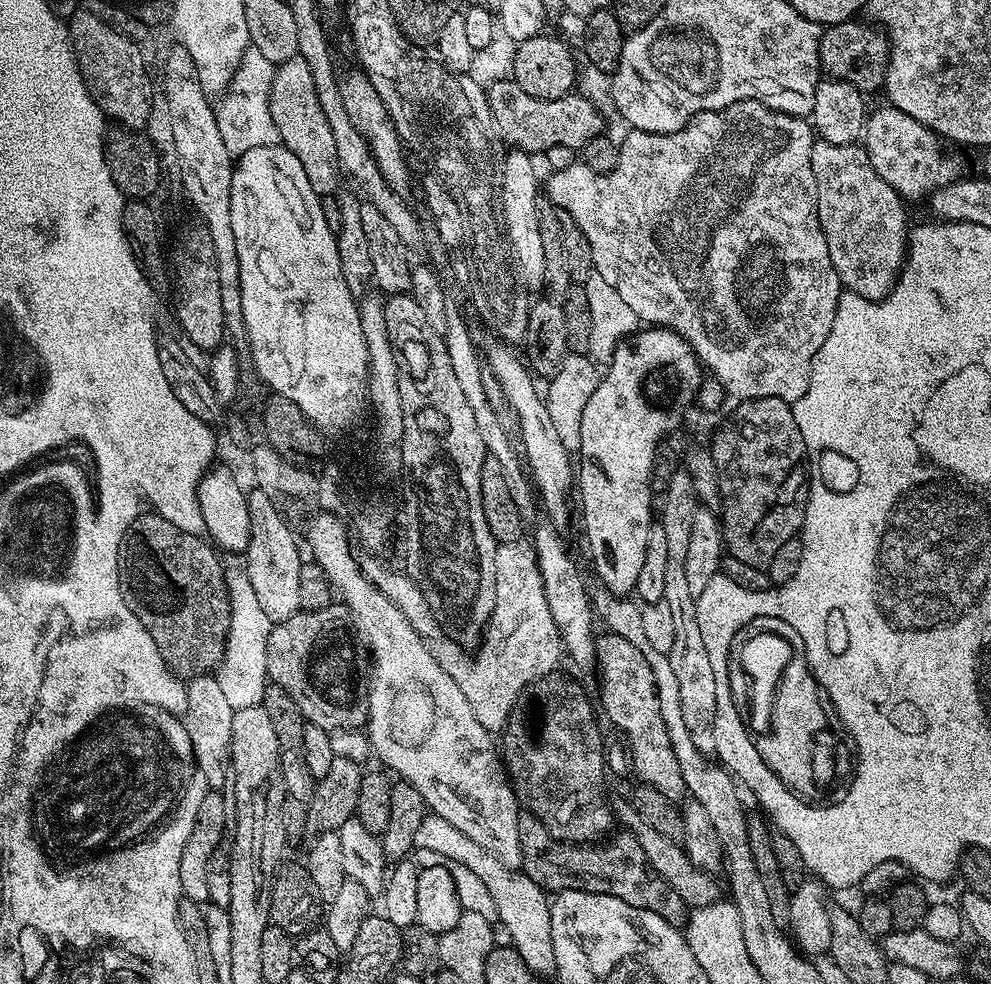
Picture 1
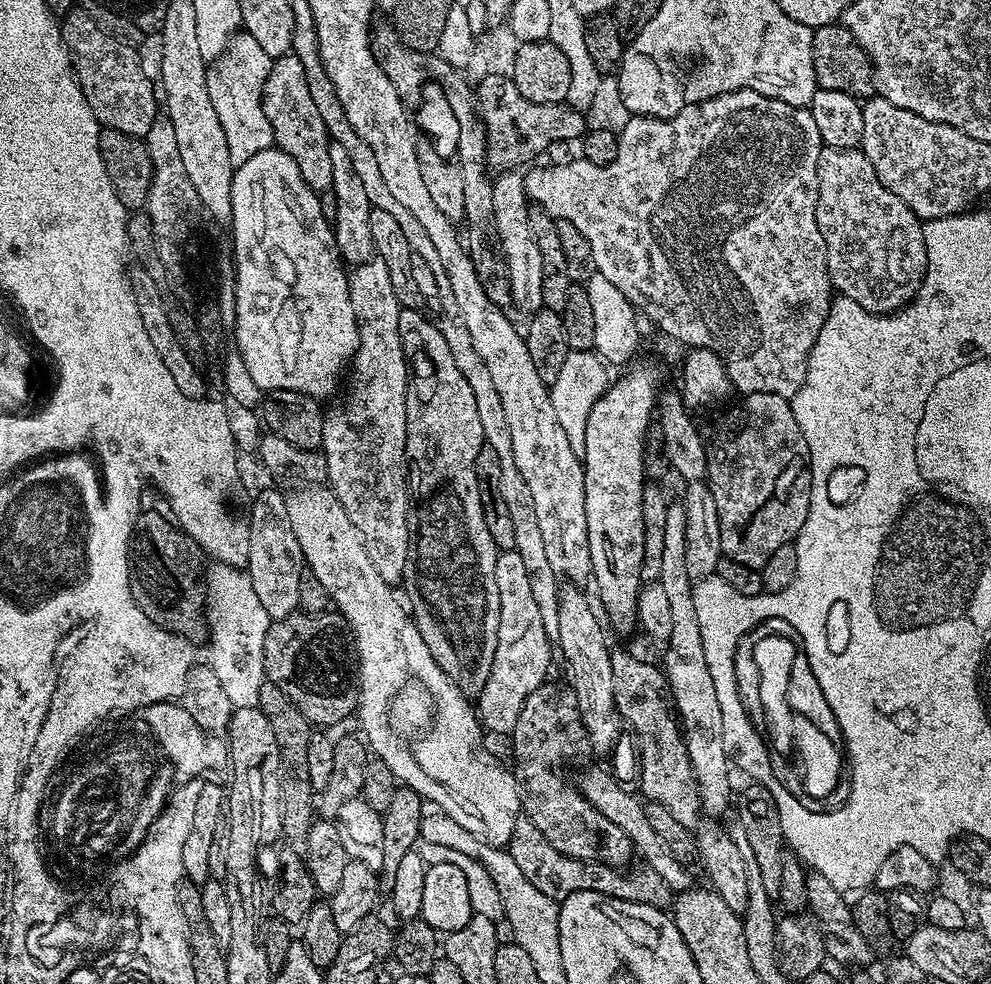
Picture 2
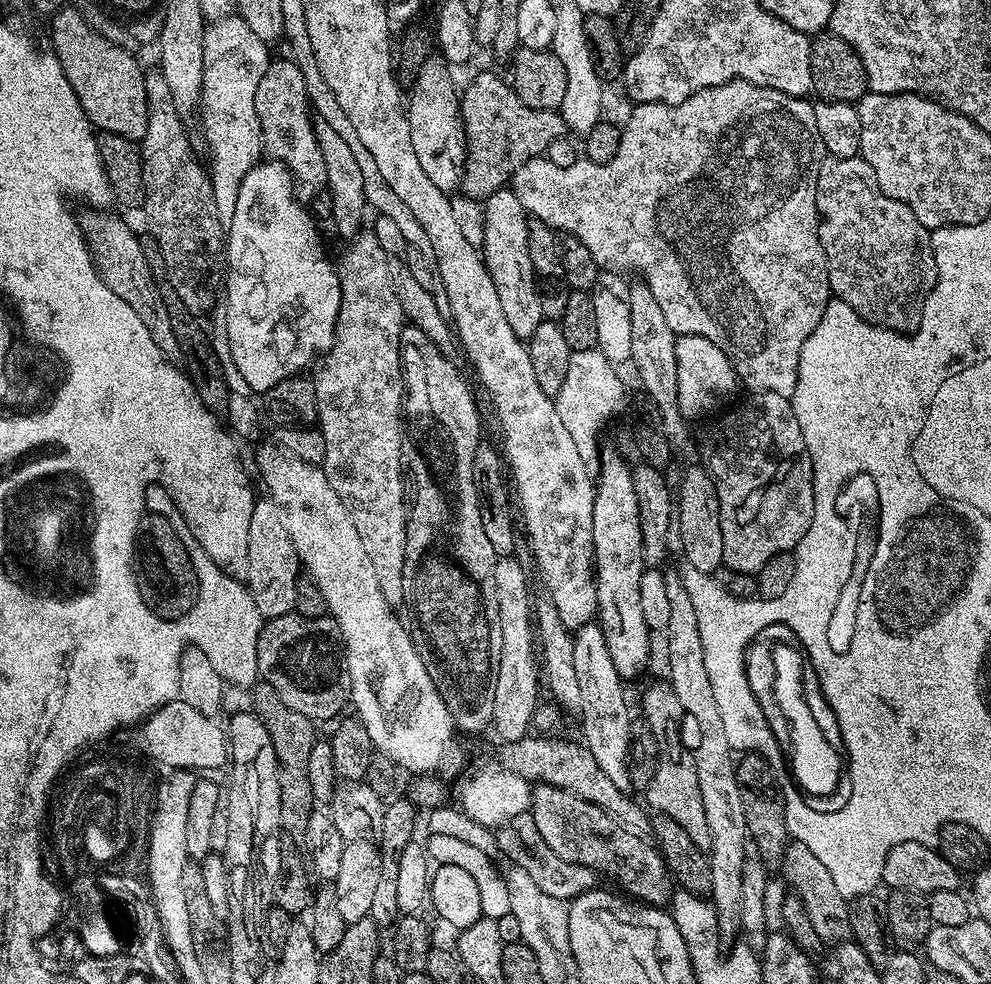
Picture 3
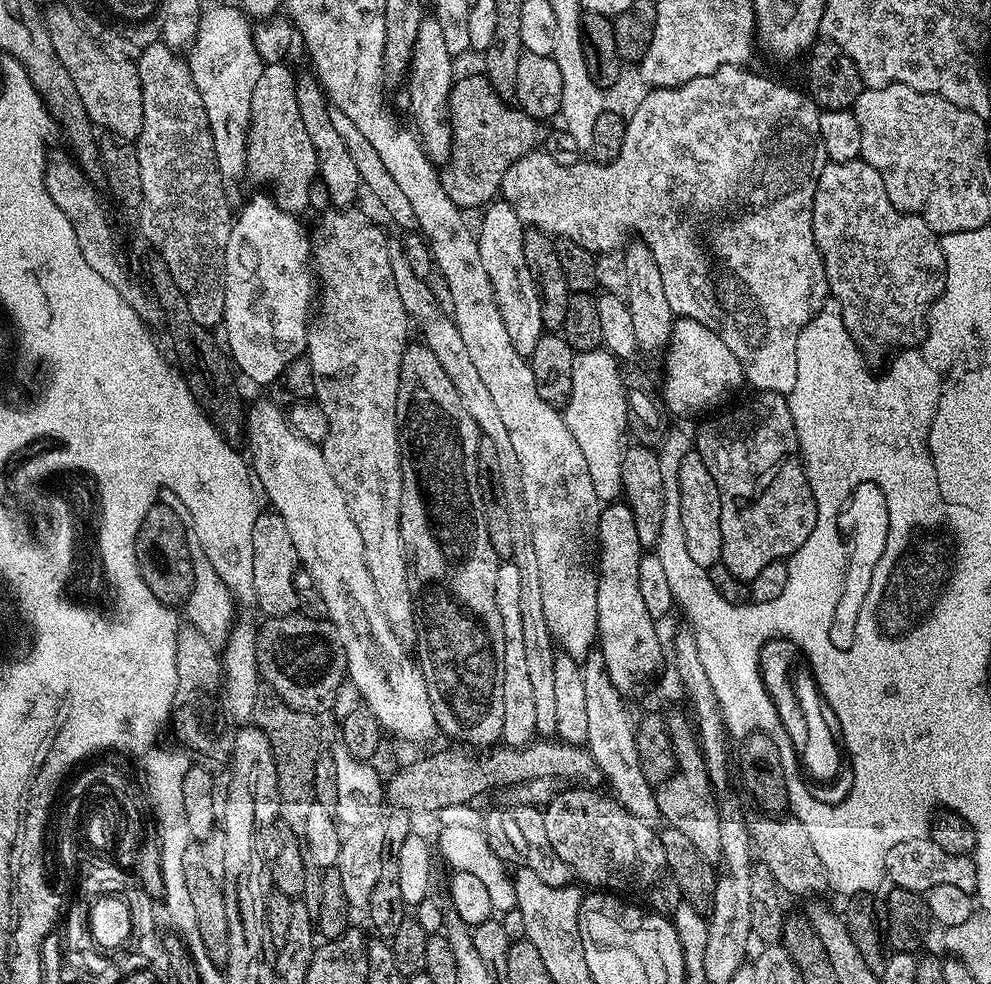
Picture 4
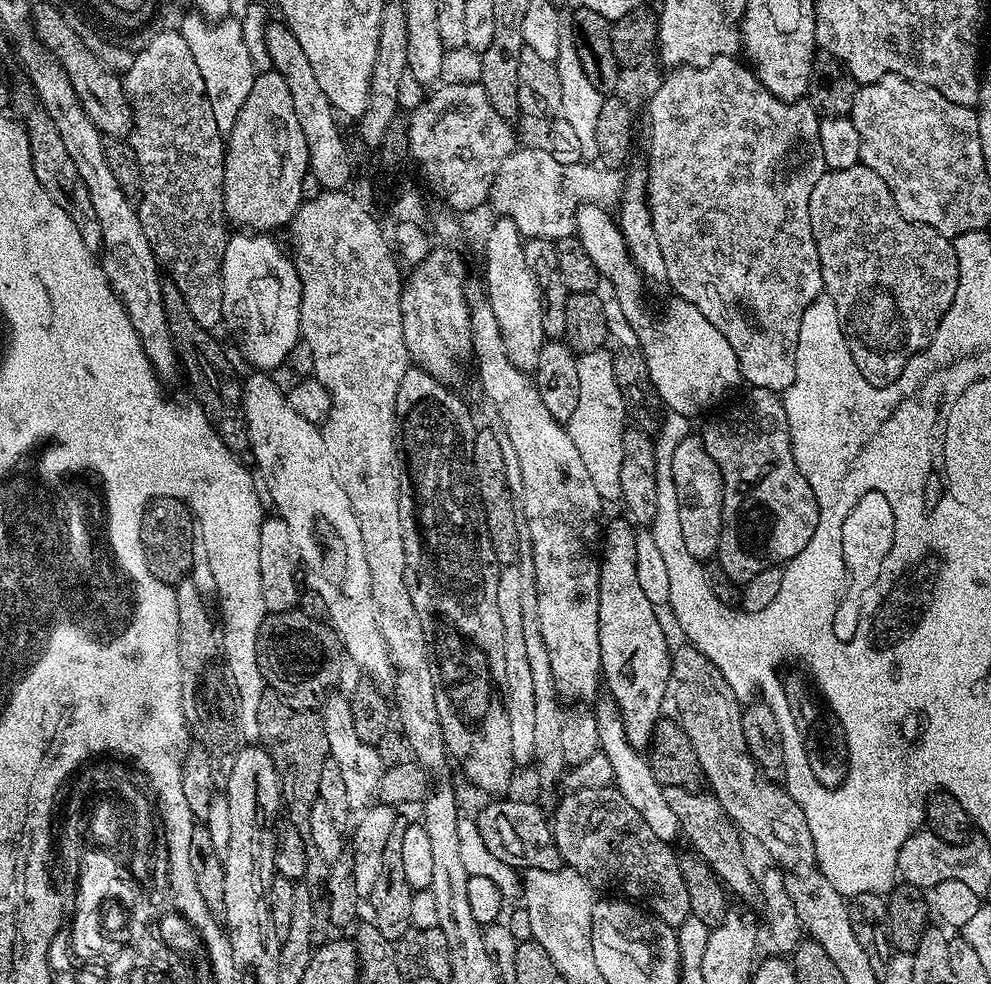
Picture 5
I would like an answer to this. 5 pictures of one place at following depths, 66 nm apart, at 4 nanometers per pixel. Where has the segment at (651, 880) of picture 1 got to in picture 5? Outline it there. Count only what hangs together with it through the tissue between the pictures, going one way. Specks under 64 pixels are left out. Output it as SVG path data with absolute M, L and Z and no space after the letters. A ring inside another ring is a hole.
M496 798L480 813L474 816L478 826L478 834L482 834L482 842L486 842L486 850L506 862L506 866L523 870L537 868L538 870L558 870L562 867L560 851L552 837L552 826L549 813L543 812L536 804L528 800L508 800Z

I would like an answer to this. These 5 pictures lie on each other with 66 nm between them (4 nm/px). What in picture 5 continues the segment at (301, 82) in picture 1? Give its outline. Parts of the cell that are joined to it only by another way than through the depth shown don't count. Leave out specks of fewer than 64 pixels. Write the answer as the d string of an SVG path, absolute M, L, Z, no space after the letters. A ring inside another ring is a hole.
M275 70L261 72L246 97L246 102L238 114L231 132L226 136L224 149L224 215L236 230L251 230L256 234L266 234L272 229L291 225L294 214L304 203L302 178L308 173L308 151L306 134L298 122L298 113L290 99L286 78Z

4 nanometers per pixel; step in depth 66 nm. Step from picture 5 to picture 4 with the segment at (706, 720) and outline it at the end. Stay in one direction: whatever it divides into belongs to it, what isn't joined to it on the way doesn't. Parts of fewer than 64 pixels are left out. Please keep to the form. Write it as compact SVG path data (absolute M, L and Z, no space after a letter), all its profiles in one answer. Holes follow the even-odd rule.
M756 814L753 820L747 821L747 826L759 859L767 864L770 874L774 874L785 893L804 896L807 892L829 891L826 866L822 866L822 858L818 858L814 842L810 842L810 834L806 834L806 826L802 826L795 816L788 814L783 818L773 818L768 814Z

